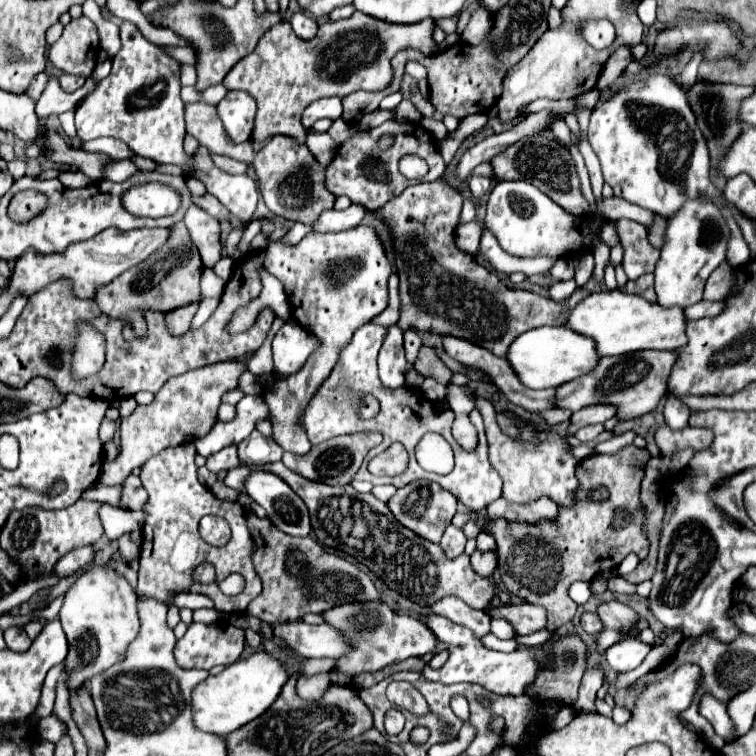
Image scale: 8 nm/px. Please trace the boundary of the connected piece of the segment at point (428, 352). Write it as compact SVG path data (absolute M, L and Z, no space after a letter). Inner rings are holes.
M422 347L418 353L418 359L414 363L414 369L418 375L422 377L432 377L438 383L448 385L452 371L442 363L442 359L436 355L436 351L432 347Z

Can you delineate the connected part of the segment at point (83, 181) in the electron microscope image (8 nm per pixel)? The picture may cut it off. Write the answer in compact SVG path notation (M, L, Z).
M64 171L59 174L58 179L67 189L84 188L91 184L90 179L82 171Z

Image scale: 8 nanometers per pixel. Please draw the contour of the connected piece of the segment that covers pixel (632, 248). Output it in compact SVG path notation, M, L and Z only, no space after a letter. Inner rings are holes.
M618 219L612 223L616 223L616 231L624 245L622 267L628 279L636 279L644 273L652 273L656 259L660 257L660 251L648 243L646 227L630 219Z

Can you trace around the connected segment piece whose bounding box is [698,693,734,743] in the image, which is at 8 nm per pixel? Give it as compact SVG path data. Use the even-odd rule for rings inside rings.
M704 693L704 695L700 697L698 711L700 711L700 715L704 715L704 717L712 723L714 731L716 731L722 739L726 739L726 743L732 741L734 725L732 725L732 721L730 721L728 713L726 713L726 705L724 705L724 703L720 703L716 697Z

